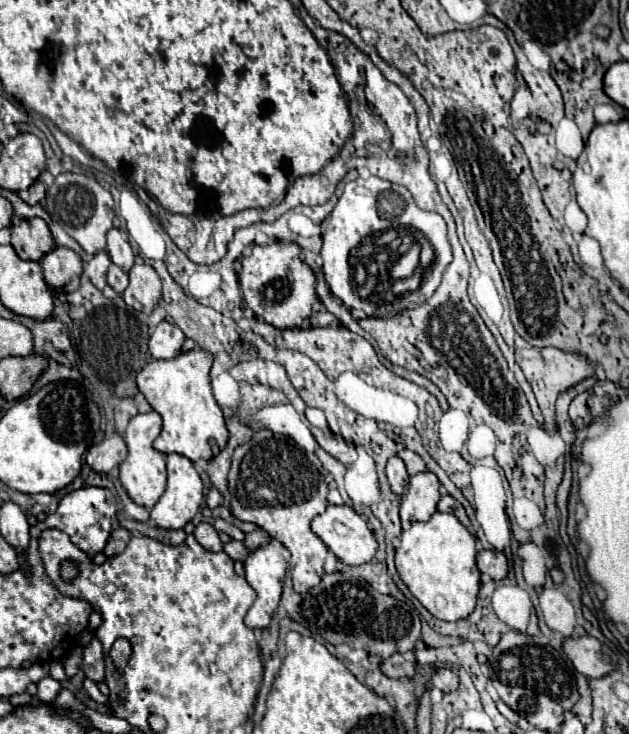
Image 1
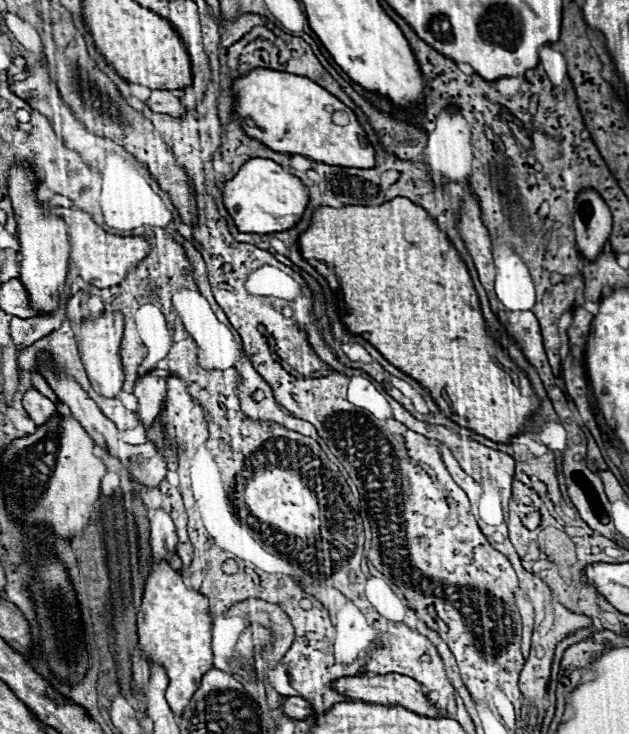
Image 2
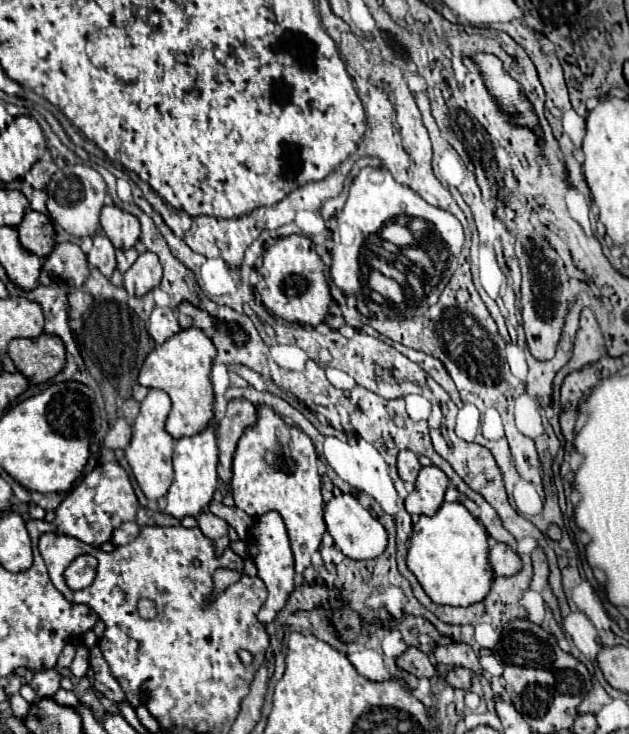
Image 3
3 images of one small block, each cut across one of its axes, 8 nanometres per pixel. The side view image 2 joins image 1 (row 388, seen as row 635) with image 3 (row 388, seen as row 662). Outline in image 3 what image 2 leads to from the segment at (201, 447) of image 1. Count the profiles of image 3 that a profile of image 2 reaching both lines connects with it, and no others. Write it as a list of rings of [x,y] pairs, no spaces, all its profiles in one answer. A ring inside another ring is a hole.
[[[182,328],[170,336],[164,344],[154,348],[146,356],[138,382],[146,388],[160,388],[172,398],[172,412],[166,420],[166,430],[174,438],[194,436],[206,428],[210,418],[214,418],[214,392],[210,382],[210,368],[216,358],[216,348],[212,340],[200,328]]]

